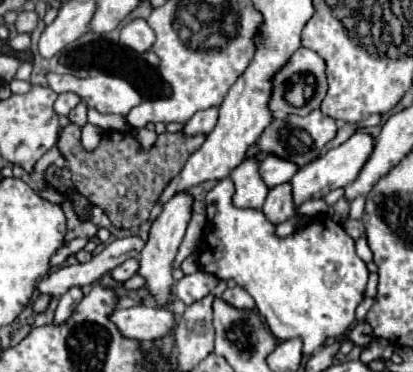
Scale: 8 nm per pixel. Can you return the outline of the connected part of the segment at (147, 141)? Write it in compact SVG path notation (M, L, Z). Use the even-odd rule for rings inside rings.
M142 128L136 130L135 137L140 143L141 149L145 150L154 145L158 135L155 130L148 130L147 128Z

